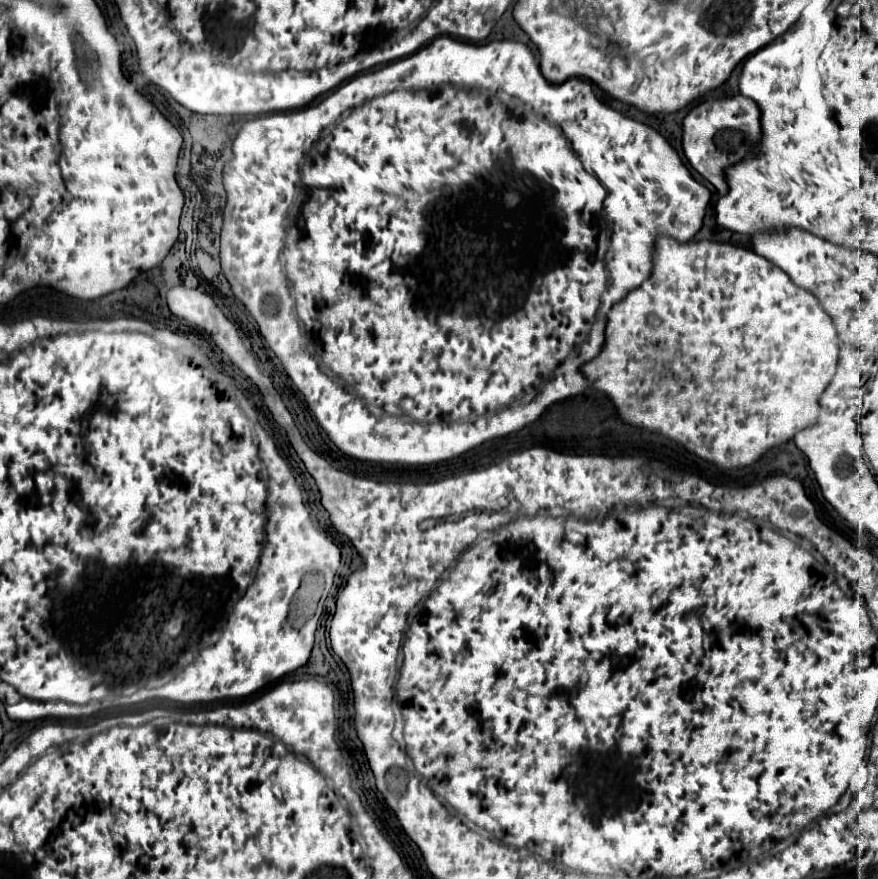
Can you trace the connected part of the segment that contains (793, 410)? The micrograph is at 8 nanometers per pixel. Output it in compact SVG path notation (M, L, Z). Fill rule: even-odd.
M659 235L655 241L653 261L655 263L653 263L651 277L641 287L637 287L637 291L633 291L633 295L629 295L627 299L621 299L619 303L615 303L611 307L611 311L607 315L607 325L605 325L603 353L599 353L599 357L593 359L591 365L583 365L583 373L591 381L591 387L605 393L611 399L617 413L625 421L629 421L637 427L643 427L645 431L653 431L667 439L673 439L679 445L683 445L689 453L697 455L699 459L703 459L707 463L713 463L721 469L749 467L755 461L759 461L761 455L765 455L769 449L791 441L795 433L799 433L801 429L807 429L819 421L821 405L813 405L813 391L821 389L821 393L823 393L825 387L829 385L829 381L833 379L835 369L837 369L839 343L837 343L837 331L835 331L831 317L825 313L821 303L817 299L813 299L813 295L809 291L799 289L777 265L769 263L765 257L761 257L749 249L729 245L729 243L717 243L717 241L681 243L673 237ZM651 315L659 319L657 327L649 325ZM659 343L663 343L663 349L657 347Z

